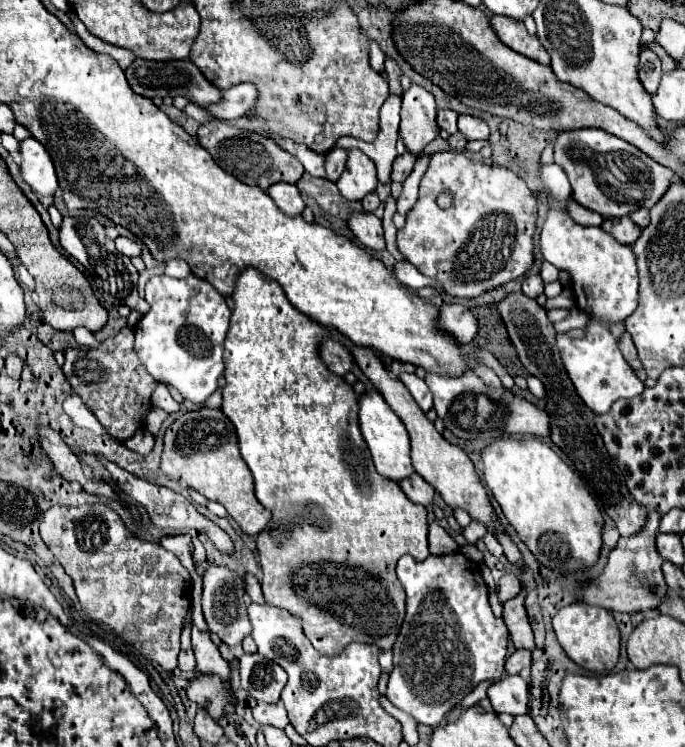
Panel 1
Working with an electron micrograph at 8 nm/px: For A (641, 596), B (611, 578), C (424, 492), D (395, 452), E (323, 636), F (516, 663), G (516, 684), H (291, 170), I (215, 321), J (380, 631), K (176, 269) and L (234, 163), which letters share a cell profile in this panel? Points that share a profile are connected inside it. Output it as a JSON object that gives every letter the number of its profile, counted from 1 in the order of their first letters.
{"A":1,"B":1,"C":2,"D":3,"E":4,"F":5,"G":6,"H":7,"I":8,"J":4,"K":9,"L":7}

